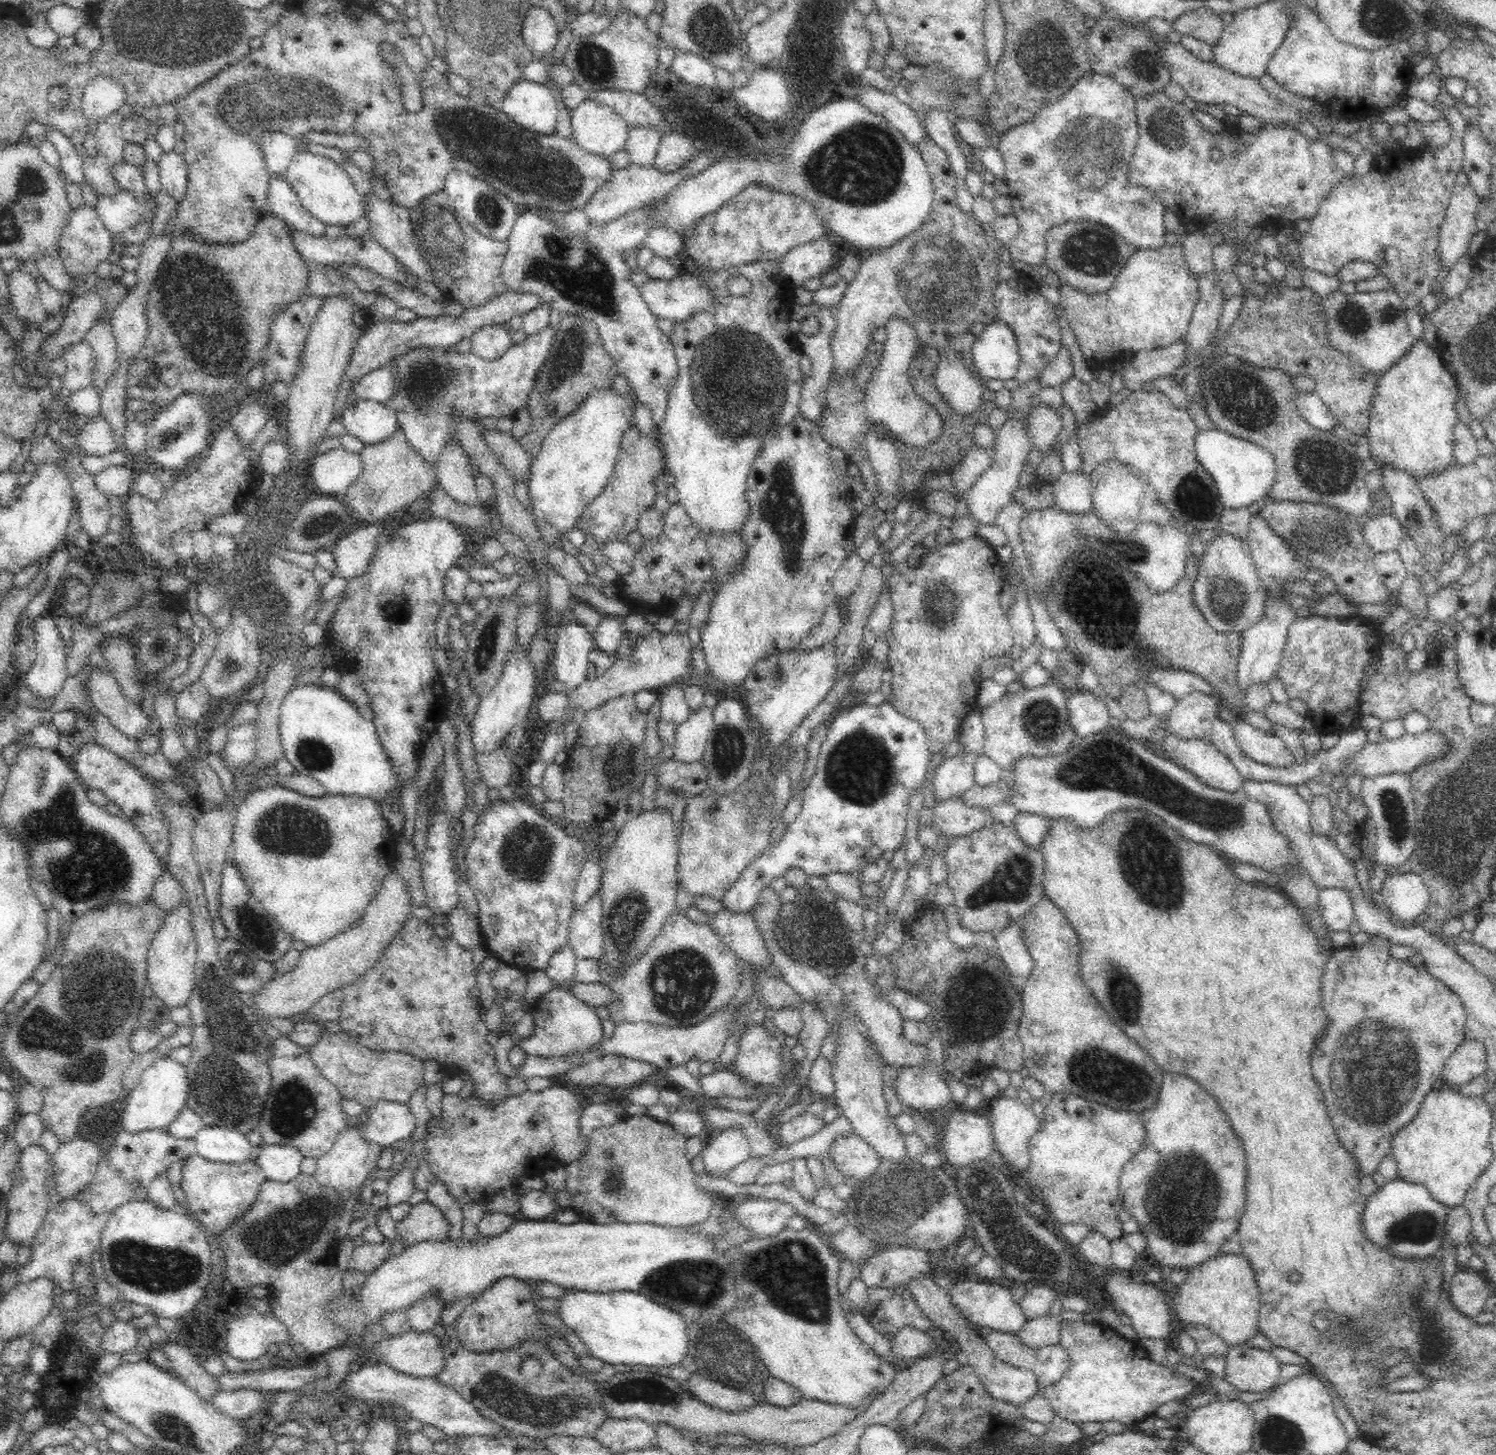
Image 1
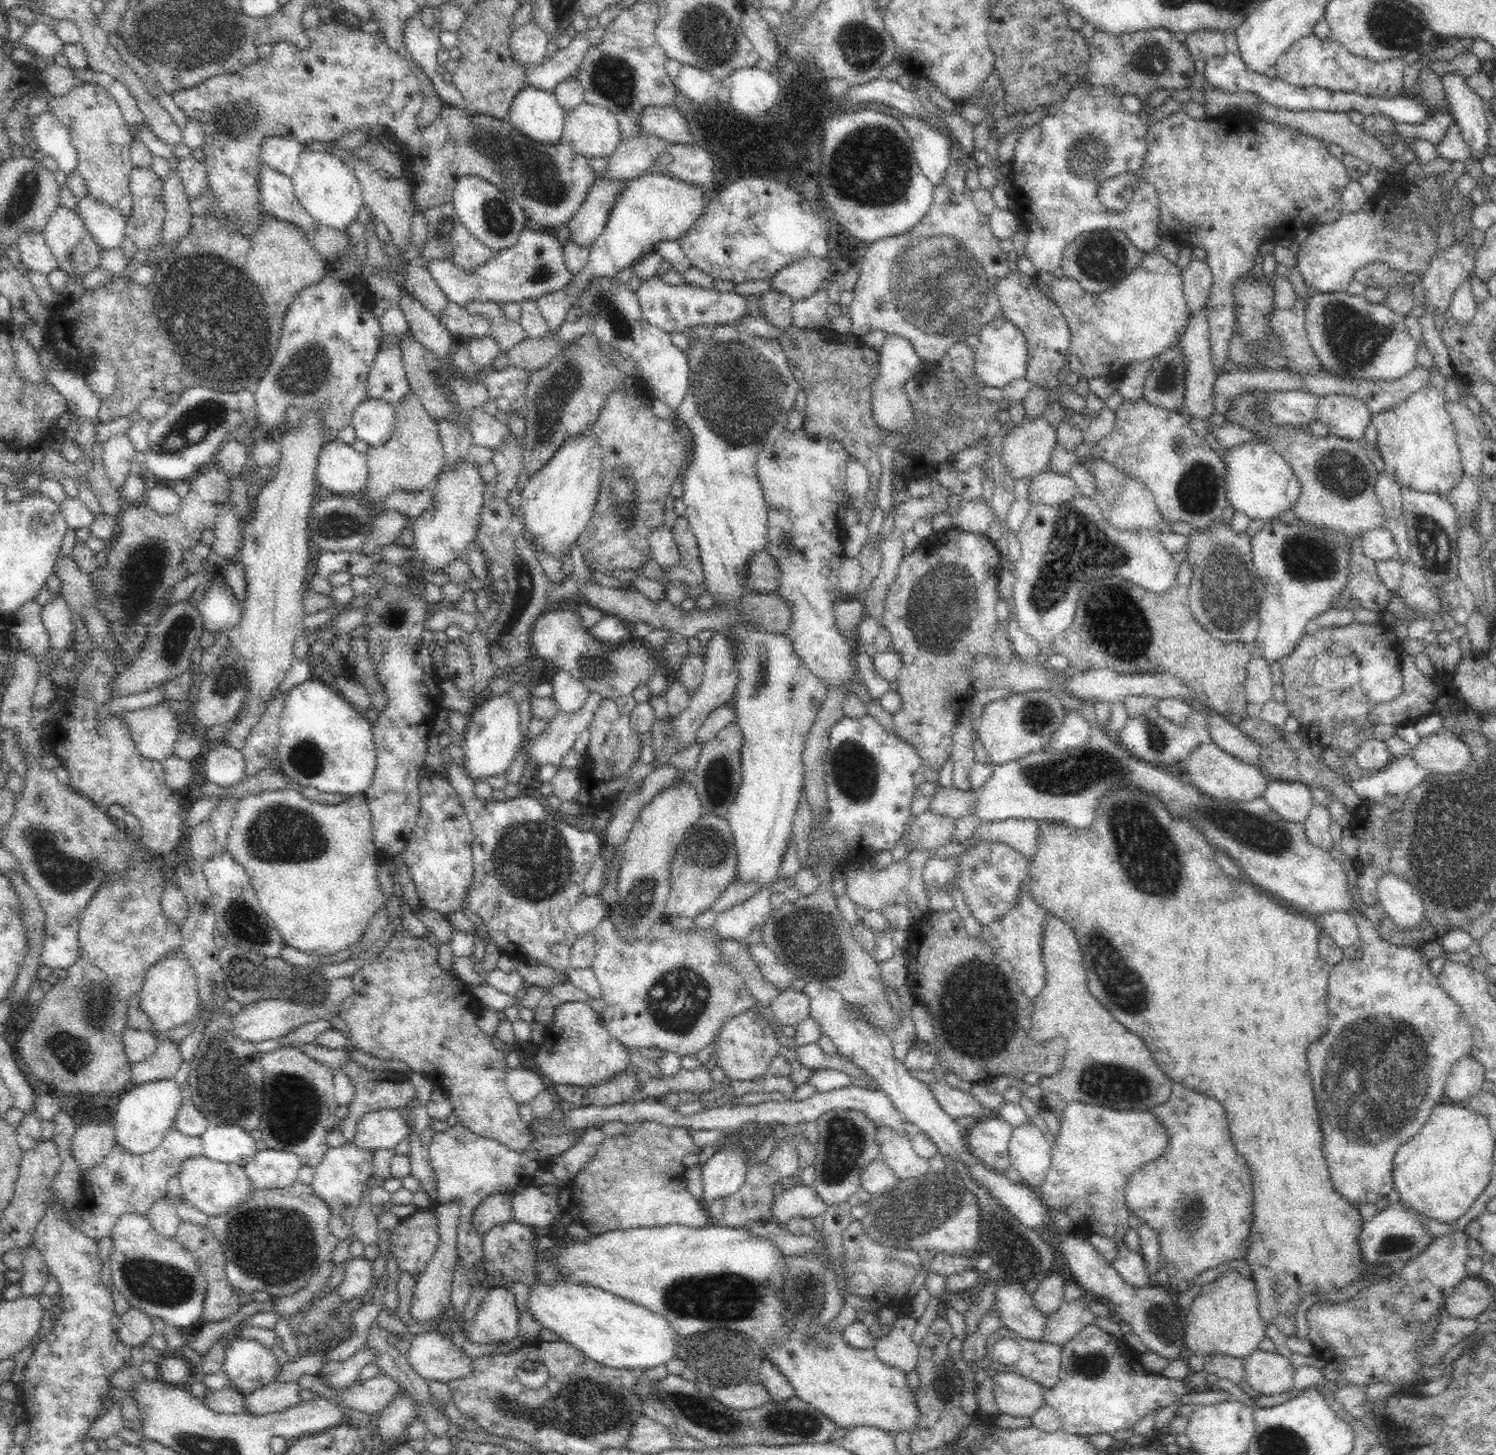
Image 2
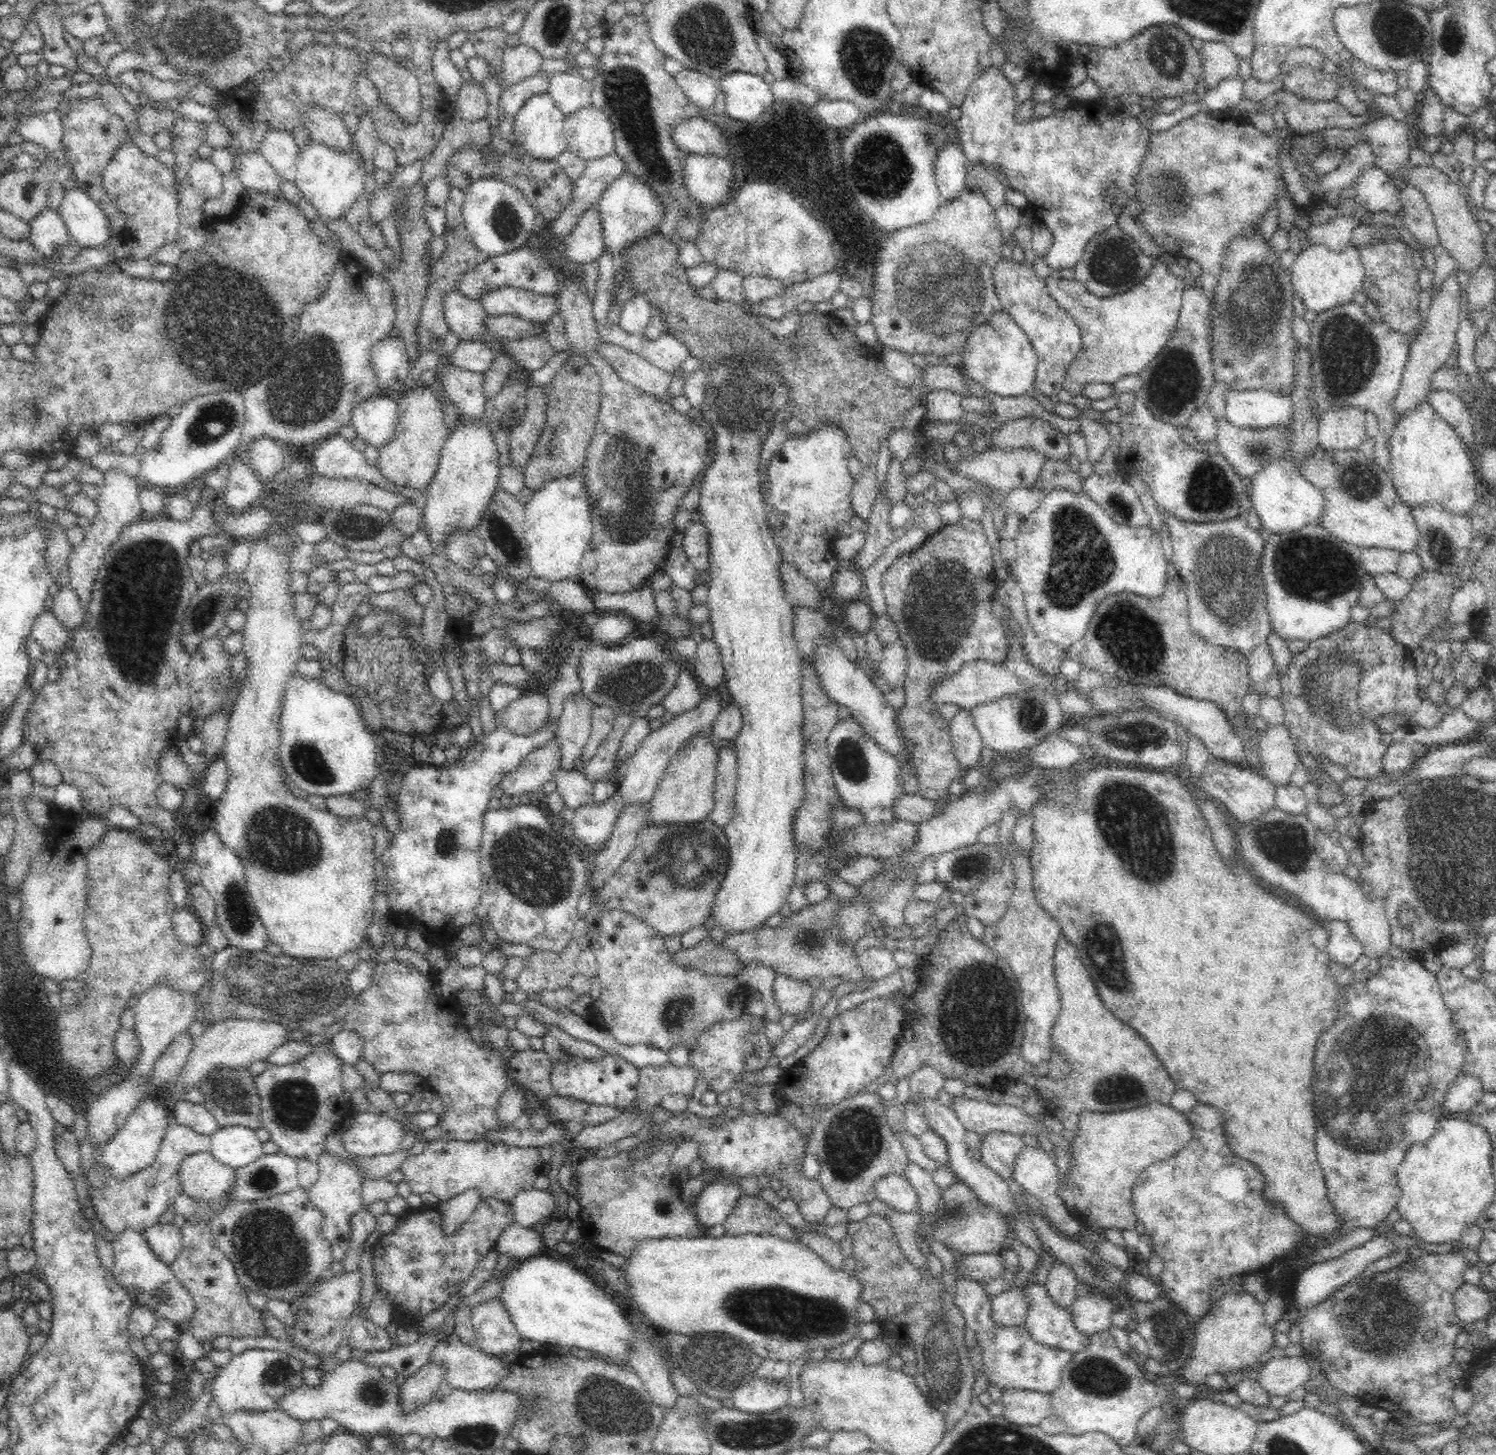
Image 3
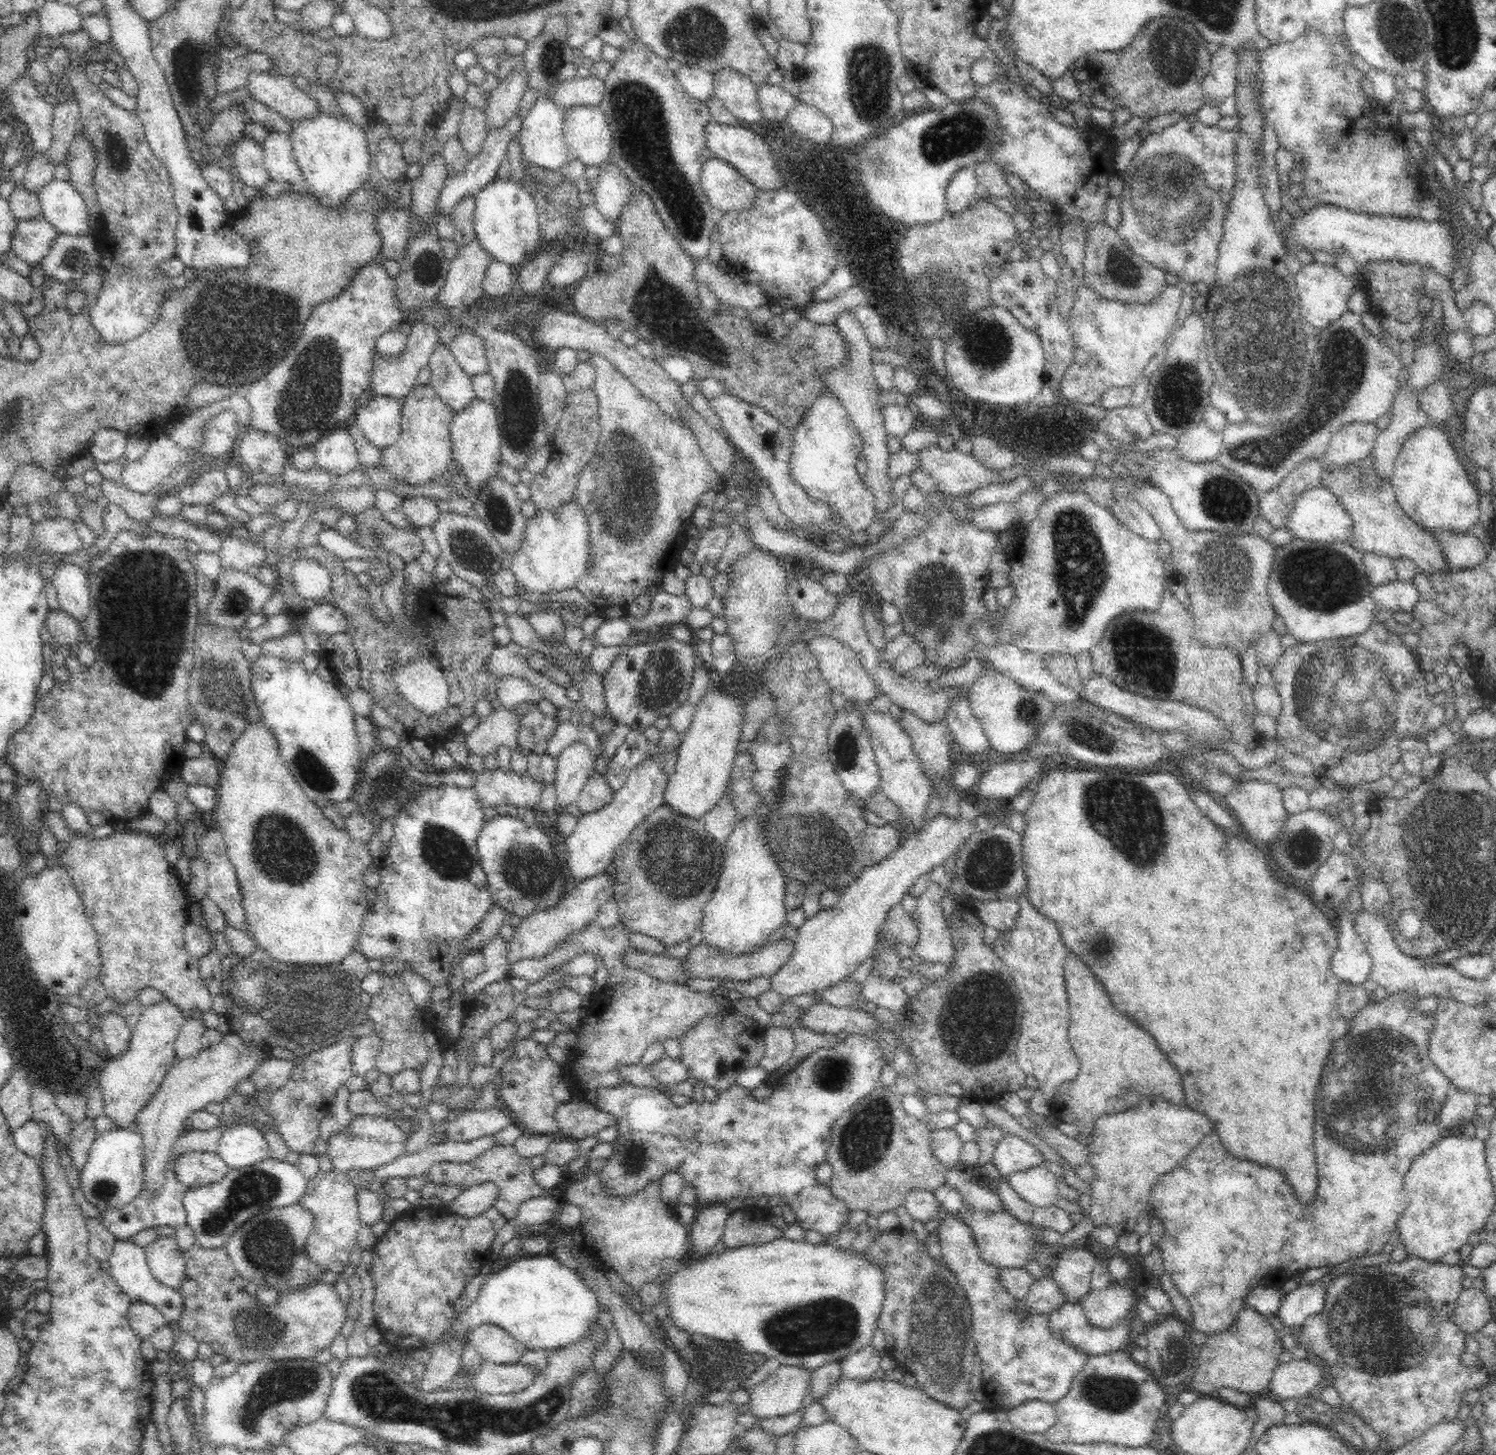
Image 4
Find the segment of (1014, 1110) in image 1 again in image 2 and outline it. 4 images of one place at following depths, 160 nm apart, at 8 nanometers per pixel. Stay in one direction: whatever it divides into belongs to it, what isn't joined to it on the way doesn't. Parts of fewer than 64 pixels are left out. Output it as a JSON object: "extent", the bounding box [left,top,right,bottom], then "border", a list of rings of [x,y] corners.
{"extent":[1009,1122,1052,1192],"border":[[[1031,1122],[1016,1128],[1009,1144],[1011,1166],[1022,1178],[1022,1184],[1039,1192],[1052,1166],[1052,1147],[1048,1139]]]}

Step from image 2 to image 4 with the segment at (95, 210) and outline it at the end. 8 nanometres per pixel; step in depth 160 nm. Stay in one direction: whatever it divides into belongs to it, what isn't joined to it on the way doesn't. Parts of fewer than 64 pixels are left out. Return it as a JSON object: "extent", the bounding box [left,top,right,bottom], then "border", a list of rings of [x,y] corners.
{"extent":[37,178,88,235],"border":[[[52,178],[38,190],[37,197],[42,216],[57,234],[86,235],[88,214],[80,193],[67,180]]]}

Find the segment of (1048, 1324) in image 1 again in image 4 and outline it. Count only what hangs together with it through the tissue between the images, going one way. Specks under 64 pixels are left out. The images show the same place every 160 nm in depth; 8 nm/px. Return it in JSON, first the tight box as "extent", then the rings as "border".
{"extent":[1080,1282,1137,1328],"border":[[[1112,1282],[1107,1288],[1091,1290],[1080,1300],[1092,1325],[1113,1328],[1131,1311],[1135,1311],[1137,1301],[1134,1292],[1126,1289],[1121,1282]]]}

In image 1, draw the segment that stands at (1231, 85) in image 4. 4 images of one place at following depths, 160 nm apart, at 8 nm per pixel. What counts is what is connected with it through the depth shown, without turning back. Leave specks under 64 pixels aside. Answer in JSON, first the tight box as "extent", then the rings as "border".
{"extent":[1173,9,1225,47],"border":[[[1198,9],[1197,11],[1183,14],[1180,20],[1173,22],[1173,28],[1175,32],[1179,32],[1181,36],[1192,37],[1213,47],[1220,40],[1225,26],[1218,15],[1206,9]]]}

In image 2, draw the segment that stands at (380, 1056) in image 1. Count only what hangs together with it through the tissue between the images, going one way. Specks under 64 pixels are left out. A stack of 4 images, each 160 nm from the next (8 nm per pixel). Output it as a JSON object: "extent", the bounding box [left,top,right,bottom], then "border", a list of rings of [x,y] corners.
{"extent":[338,1061,415,1143],"border":[[[352,1061],[350,1066],[346,1066],[346,1075],[352,1081],[356,1089],[356,1095],[352,1100],[350,1112],[346,1118],[339,1120],[338,1128],[350,1143],[354,1135],[360,1118],[368,1112],[378,1112],[381,1109],[396,1109],[406,1107],[410,1100],[415,1098],[415,1090],[408,1080],[408,1074],[391,1072],[391,1070],[368,1070],[363,1066]]]}

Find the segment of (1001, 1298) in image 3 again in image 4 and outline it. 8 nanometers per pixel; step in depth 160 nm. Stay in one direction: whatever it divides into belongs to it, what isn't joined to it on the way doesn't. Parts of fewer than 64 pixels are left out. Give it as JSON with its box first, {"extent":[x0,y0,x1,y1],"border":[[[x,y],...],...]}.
{"extent":[1019,1278,1074,1314],"border":[[[1052,1278],[1036,1281],[1031,1286],[1030,1292],[1019,1301],[1025,1308],[1029,1308],[1029,1312],[1043,1312],[1044,1314],[1050,1314],[1066,1303],[1074,1302],[1067,1298],[1067,1294]]]}

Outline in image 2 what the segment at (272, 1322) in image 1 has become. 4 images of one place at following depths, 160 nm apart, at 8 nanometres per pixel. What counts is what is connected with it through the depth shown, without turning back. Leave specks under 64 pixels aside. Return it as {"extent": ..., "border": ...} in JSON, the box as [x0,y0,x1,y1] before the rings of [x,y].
{"extent":[223,1339,282,1396],"border":[[[236,1339],[227,1349],[223,1372],[228,1377],[228,1386],[242,1396],[251,1395],[255,1390],[278,1381],[282,1364],[272,1350],[254,1340]]]}

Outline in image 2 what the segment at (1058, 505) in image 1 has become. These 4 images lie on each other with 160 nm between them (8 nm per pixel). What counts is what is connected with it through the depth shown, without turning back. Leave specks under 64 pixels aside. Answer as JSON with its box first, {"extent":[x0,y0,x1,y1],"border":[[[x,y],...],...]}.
{"extent":[1027,470,1078,506],"border":[[[1050,470],[1033,477],[1027,488],[1030,506],[1060,504],[1075,493],[1078,493],[1076,485],[1069,475],[1059,475]]]}

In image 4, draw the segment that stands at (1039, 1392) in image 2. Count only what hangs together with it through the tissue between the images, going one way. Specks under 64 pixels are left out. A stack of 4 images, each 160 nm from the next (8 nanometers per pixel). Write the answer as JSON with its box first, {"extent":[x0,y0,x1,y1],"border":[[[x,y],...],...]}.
{"extent":[1008,1400,1058,1435],"border":[[[1037,1400],[1010,1409],[1008,1416],[1014,1428],[1028,1434],[1044,1435],[1058,1423],[1054,1403]]]}

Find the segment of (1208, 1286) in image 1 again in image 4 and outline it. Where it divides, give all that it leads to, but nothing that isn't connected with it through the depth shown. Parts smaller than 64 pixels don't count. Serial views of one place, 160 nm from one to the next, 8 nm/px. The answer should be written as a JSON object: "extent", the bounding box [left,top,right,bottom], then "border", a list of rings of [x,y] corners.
{"extent":[1188,1306,1285,1397],"border":[[[1247,1306],[1228,1331],[1209,1336],[1203,1347],[1196,1350],[1195,1371],[1188,1382],[1189,1389],[1203,1396],[1216,1397],[1222,1388],[1252,1397],[1271,1395],[1274,1371],[1282,1364],[1278,1358],[1285,1351],[1280,1336],[1264,1316]]]}

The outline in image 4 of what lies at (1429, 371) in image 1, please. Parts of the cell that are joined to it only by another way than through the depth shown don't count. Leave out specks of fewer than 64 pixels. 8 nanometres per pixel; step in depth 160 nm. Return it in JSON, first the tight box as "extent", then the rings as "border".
{"extent":[1391,425,1480,536],"border":[[[1425,425],[1402,445],[1391,485],[1402,511],[1416,525],[1435,536],[1438,533],[1466,534],[1479,521],[1480,491],[1472,485],[1448,432]]]}

